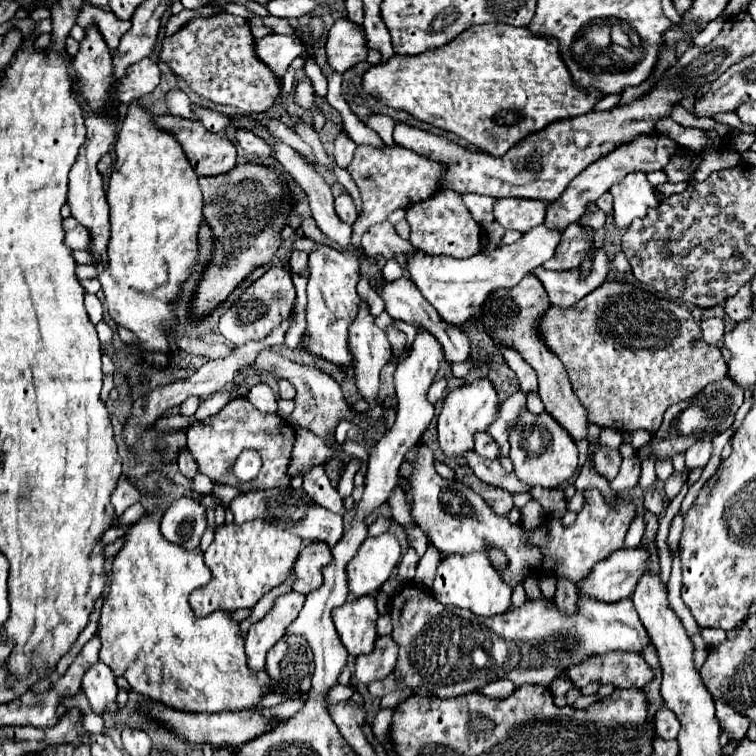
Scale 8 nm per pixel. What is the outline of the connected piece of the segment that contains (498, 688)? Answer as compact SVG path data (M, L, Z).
M503 679L503 681L489 683L487 687L475 691L475 693L483 693L483 695L487 695L487 697L491 697L491 699L505 699L505 697L509 697L513 691L515 691L515 685L513 685L511 681L507 681L507 679Z

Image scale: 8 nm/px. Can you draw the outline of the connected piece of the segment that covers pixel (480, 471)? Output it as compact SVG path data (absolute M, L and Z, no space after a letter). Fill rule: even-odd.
M467 451L465 461L473 469L473 473L487 485L501 487L501 489L505 489L509 493L529 493L529 489L531 489L531 487L527 487L527 483L519 481L515 477L515 473L507 473L497 459L493 459L493 461L483 459L475 451Z

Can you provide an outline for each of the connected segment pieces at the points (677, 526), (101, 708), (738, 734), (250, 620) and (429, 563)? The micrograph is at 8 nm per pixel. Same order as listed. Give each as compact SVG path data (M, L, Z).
M679 511L673 521L671 521L671 527L669 527L669 547L671 551L675 551L675 547L679 545L679 539L681 539L681 531L683 531L683 513Z
M95 663L87 669L83 677L83 691L97 715L103 715L107 711L107 705L115 703L117 697L117 685L115 675L105 663Z
M723 695L715 697L715 709L721 729L729 735L729 739L743 739L749 729L749 719L745 715L739 715L739 711L735 711L727 699L723 699Z
M292 571L288 578L278 587L272 589L269 593L265 594L260 601L251 609L250 616L239 623L241 633L245 637L249 627L253 625L253 623L257 623L260 621L269 611L271 605L273 605L275 599L279 597L279 595L283 595L283 593L287 593L292 590L293 582L296 579L295 573Z
M429 543L429 549L427 553L421 557L419 561L419 567L417 567L417 575L415 575L415 585L417 587L423 587L423 589L431 589L433 585L433 577L435 577L435 571L437 571L437 565L439 565L439 551Z

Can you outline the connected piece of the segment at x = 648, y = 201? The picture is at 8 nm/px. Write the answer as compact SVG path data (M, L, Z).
M643 171L625 175L623 181L611 185L609 193L613 195L613 217L619 229L629 227L637 217L647 217L649 209L659 207L655 191Z

